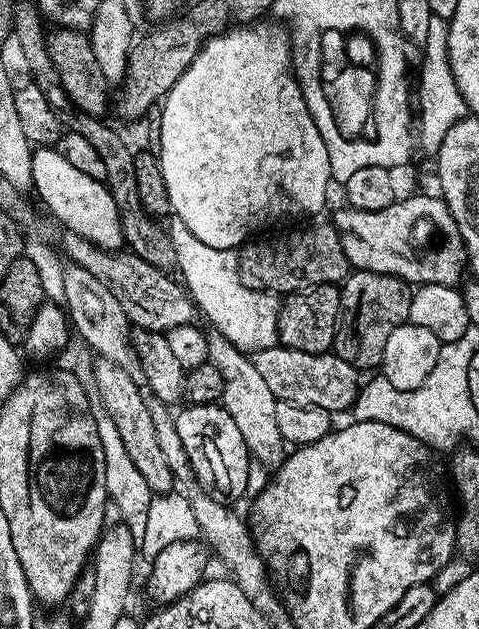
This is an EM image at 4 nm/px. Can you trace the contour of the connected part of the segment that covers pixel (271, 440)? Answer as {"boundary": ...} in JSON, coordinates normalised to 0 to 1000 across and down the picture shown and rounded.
{"boundary":[[[441,525],[432,531],[436,577],[459,587],[459,599],[468,599],[468,625],[459,636],[461,645],[493,669],[493,682],[501,682],[501,695],[509,695],[509,707],[522,715],[524,725],[539,730],[562,746],[578,746],[593,728],[593,703],[576,676],[576,644],[580,633],[559,618],[551,599],[534,587],[528,569],[499,556],[484,542],[476,542],[455,526]]]}

